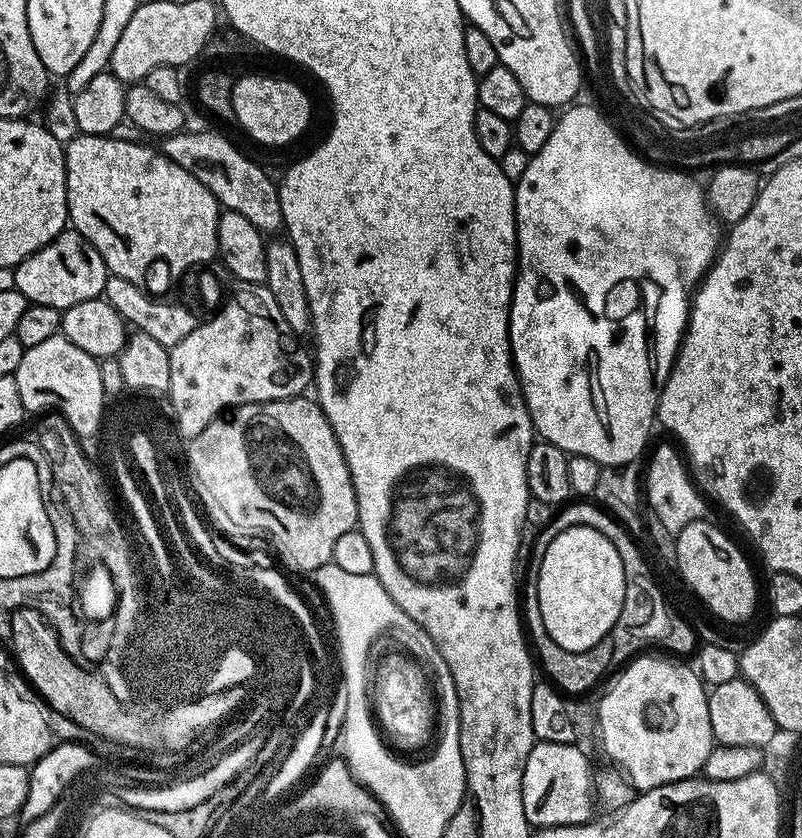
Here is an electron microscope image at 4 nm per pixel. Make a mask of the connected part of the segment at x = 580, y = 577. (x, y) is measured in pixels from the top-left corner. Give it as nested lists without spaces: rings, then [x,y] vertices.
[[[574,526],[550,542],[537,568],[534,608],[542,614],[546,634],[562,650],[600,644],[602,634],[612,631],[614,622],[618,622],[626,594],[622,558],[618,558],[610,538],[590,526]]]

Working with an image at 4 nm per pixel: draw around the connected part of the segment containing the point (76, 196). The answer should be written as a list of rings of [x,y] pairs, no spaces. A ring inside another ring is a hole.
[[[76,134],[73,137],[64,150],[64,165],[68,171],[68,218],[71,227],[82,233],[90,246],[102,254],[102,262],[106,262],[111,275],[136,284],[136,276],[148,272],[144,269],[144,260],[152,263],[152,256],[160,260],[160,252],[172,252],[172,248],[168,248],[172,240],[176,240],[176,244],[180,244],[180,240],[192,240],[192,236],[208,236],[208,240],[212,240],[212,224],[218,224],[222,209],[214,194],[210,194],[194,174],[186,174],[186,170],[155,147],[147,148],[132,140],[115,140],[117,137],[112,134]]]

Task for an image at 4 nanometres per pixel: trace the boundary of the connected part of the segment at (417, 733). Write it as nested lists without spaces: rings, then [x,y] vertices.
[[[388,652],[381,658],[380,665],[376,668],[376,677],[372,680],[373,686],[376,687],[374,719],[379,731],[400,754],[416,752],[428,739],[431,741],[438,724],[433,685],[428,679],[427,671],[413,657],[412,660],[404,652]]]

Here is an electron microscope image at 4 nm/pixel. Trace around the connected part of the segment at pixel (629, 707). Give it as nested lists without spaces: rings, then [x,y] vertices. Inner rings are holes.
[[[640,654],[636,661],[633,659],[627,665],[629,668],[605,690],[596,708],[596,740],[605,758],[612,763],[609,765],[619,770],[637,793],[693,779],[703,773],[706,758],[710,758],[714,747],[710,730],[709,689],[699,672],[691,663],[676,658],[667,660],[664,656],[648,655],[652,654]]]

